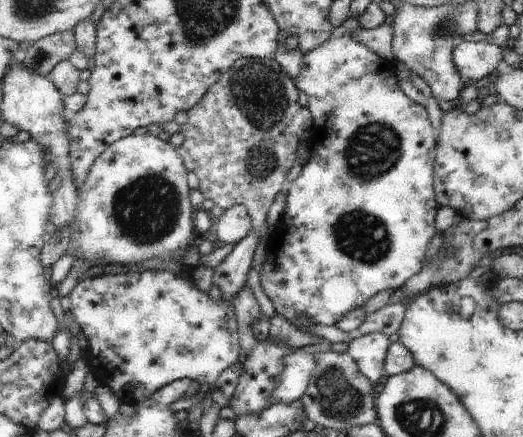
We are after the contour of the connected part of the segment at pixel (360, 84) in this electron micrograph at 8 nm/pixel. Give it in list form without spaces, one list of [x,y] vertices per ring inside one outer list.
[[[350,16],[340,26],[335,27],[333,35],[321,45],[303,55],[299,75],[295,83],[300,91],[307,94],[308,108],[313,114],[314,139],[310,146],[310,158],[302,166],[299,175],[287,186],[287,202],[284,212],[285,220],[274,228],[269,243],[269,258],[263,265],[260,273],[260,284],[263,292],[273,304],[275,310],[288,321],[308,331],[310,324],[335,326],[346,314],[354,309],[362,308],[374,295],[386,290],[396,290],[405,286],[406,279],[410,279],[420,270],[422,256],[434,236],[434,214],[436,214],[436,200],[434,200],[432,184],[432,164],[434,158],[434,134],[428,122],[424,107],[414,104],[406,98],[398,80],[394,75],[393,63],[369,49],[366,45],[357,42],[353,32],[360,30],[358,18]]]

